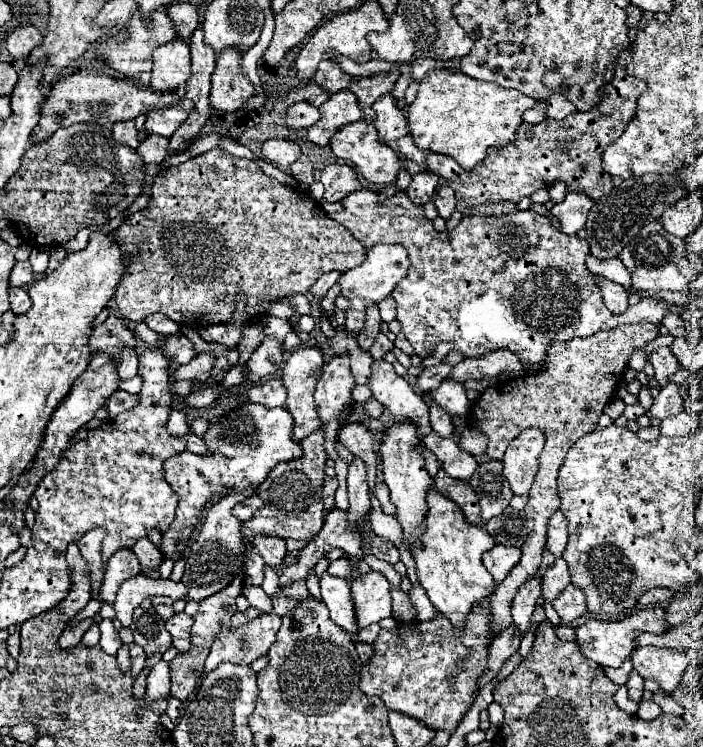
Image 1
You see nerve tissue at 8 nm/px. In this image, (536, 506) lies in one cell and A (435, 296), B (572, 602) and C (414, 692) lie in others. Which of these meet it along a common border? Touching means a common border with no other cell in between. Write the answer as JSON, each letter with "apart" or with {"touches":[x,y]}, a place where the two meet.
{"A":{"touches":[596,332]},"B":"apart","C":{"touches":[490,618]}}

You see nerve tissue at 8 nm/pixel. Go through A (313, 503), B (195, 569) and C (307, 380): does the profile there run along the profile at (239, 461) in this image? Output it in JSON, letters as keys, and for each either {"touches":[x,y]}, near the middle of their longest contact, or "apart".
{"A":{"touches":[284,461]},"B":{"touches":[239,489]},"C":{"touches":[293,425]}}

